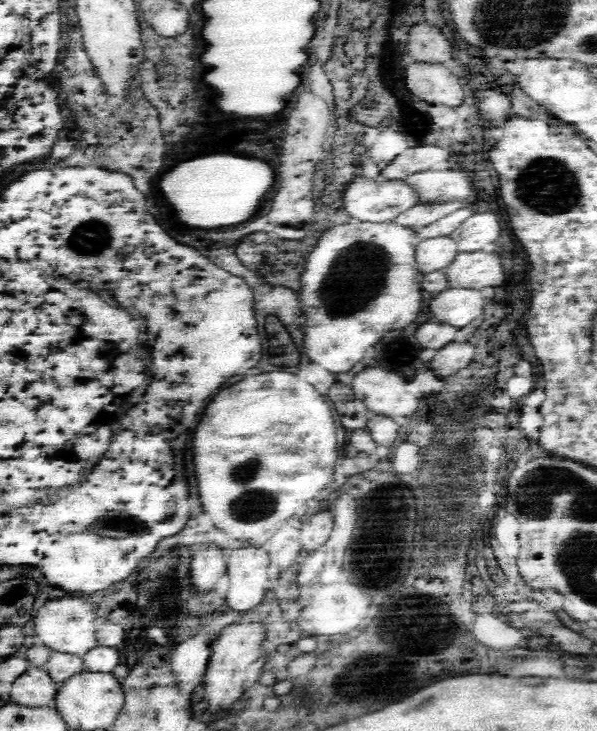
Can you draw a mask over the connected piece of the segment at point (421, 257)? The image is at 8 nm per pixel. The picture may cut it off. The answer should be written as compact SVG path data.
M450 236L428 238L416 246L416 262L420 274L444 272L458 256L458 244Z

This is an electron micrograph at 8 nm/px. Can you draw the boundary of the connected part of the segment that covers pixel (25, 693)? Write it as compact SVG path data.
M28 666L22 676L14 682L12 702L22 706L54 706L58 688L46 666Z

